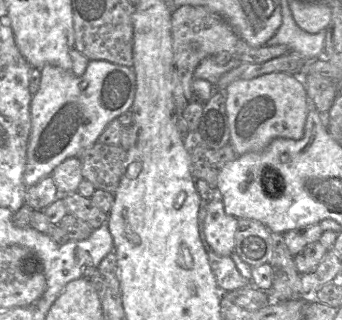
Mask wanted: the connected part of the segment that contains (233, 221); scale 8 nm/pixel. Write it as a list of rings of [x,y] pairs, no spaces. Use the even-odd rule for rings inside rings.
[[[222,199],[212,200],[206,208],[204,232],[211,250],[220,256],[231,256],[235,251],[238,218],[225,212]]]

